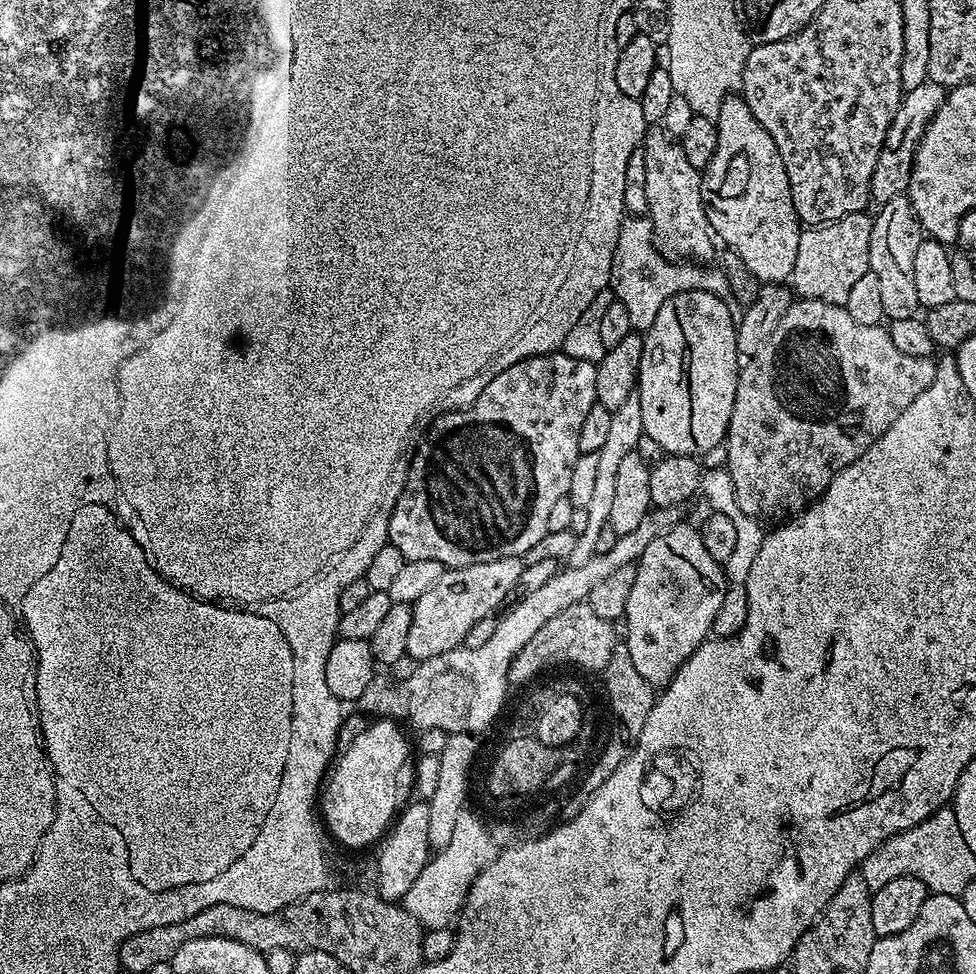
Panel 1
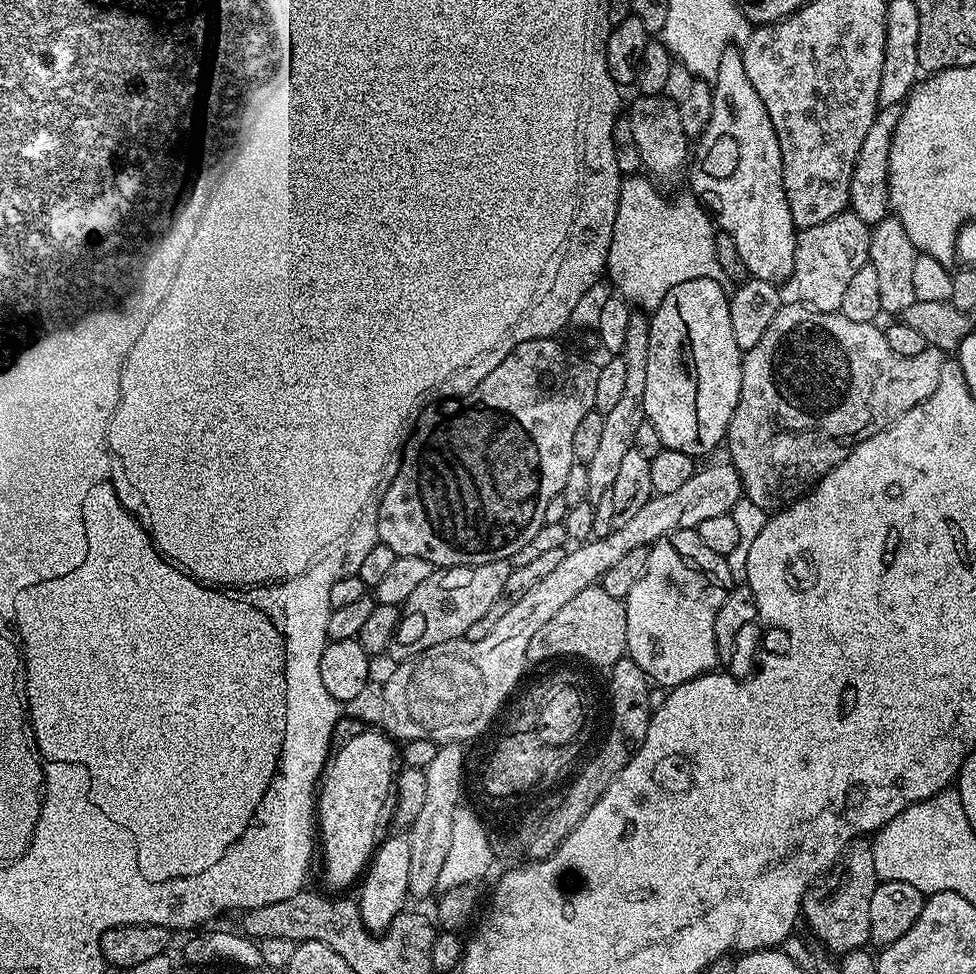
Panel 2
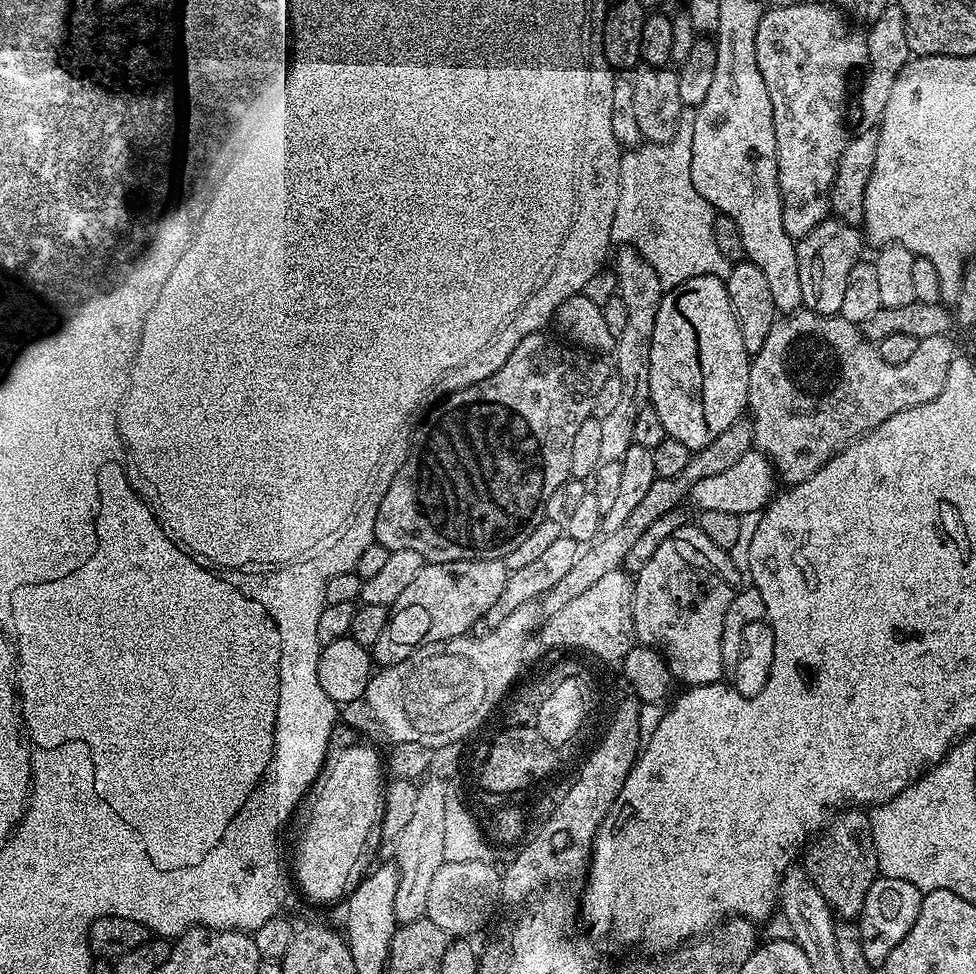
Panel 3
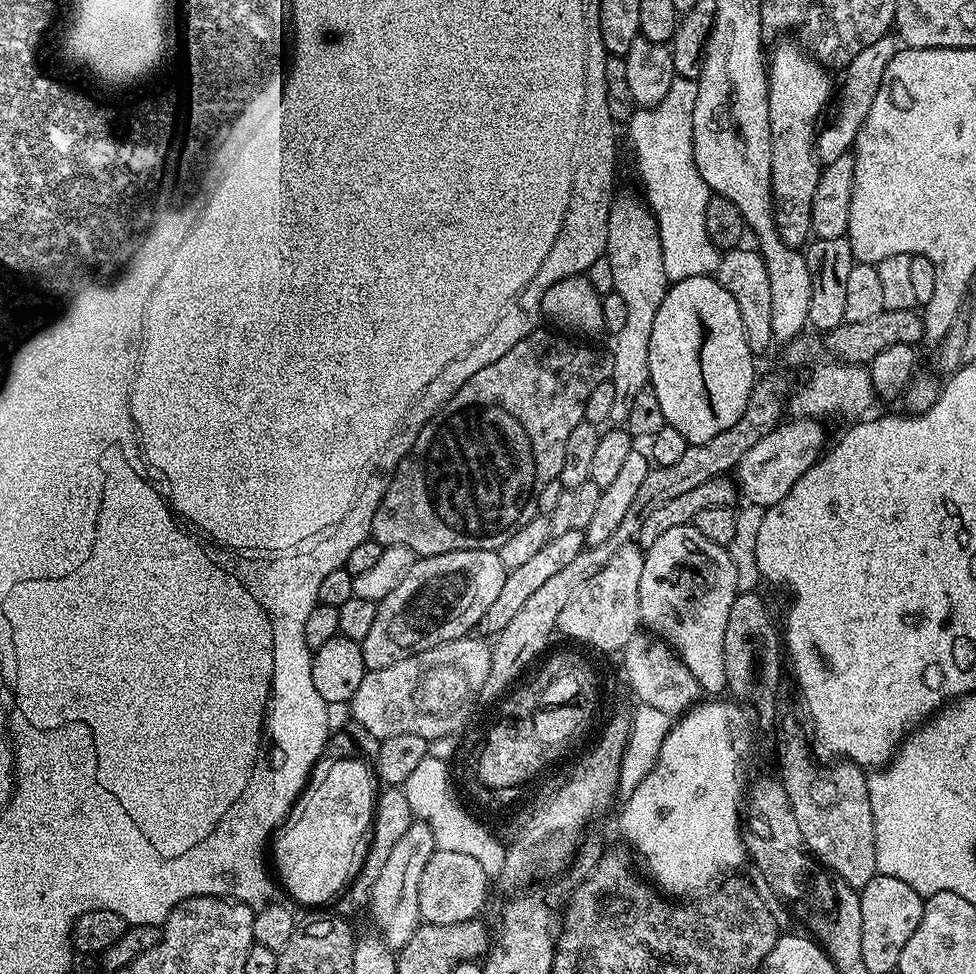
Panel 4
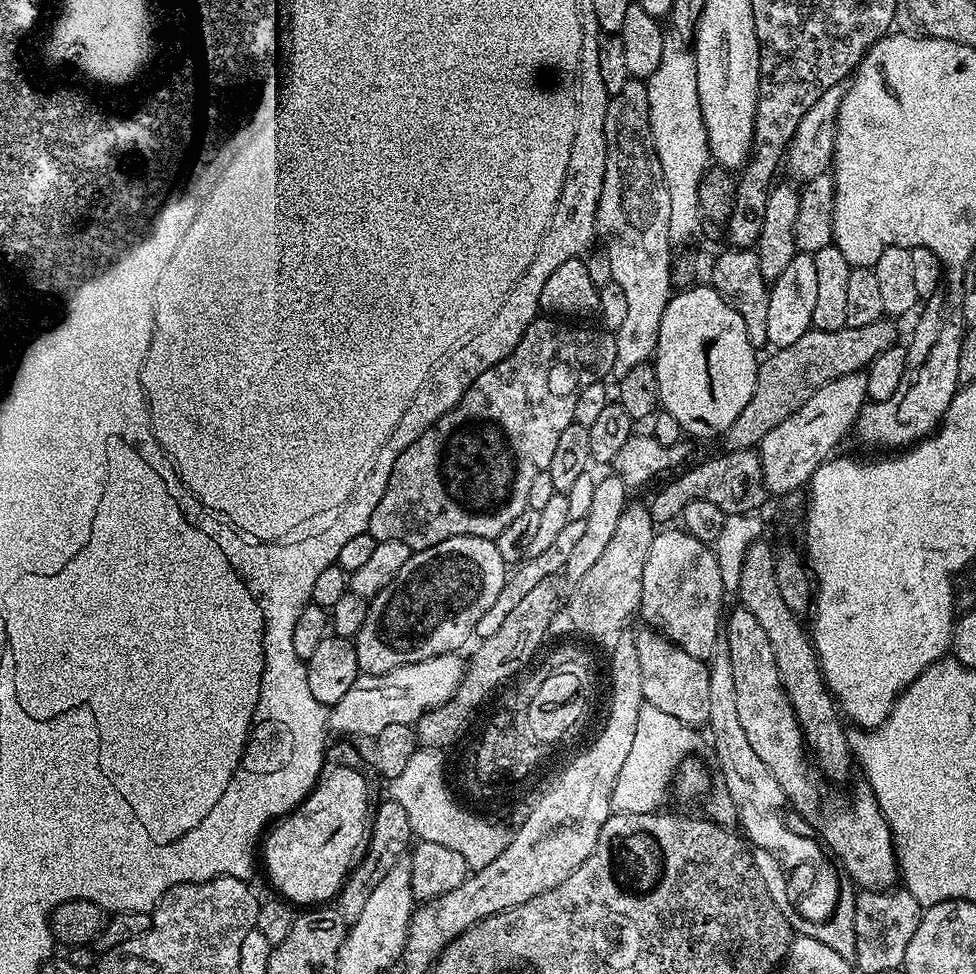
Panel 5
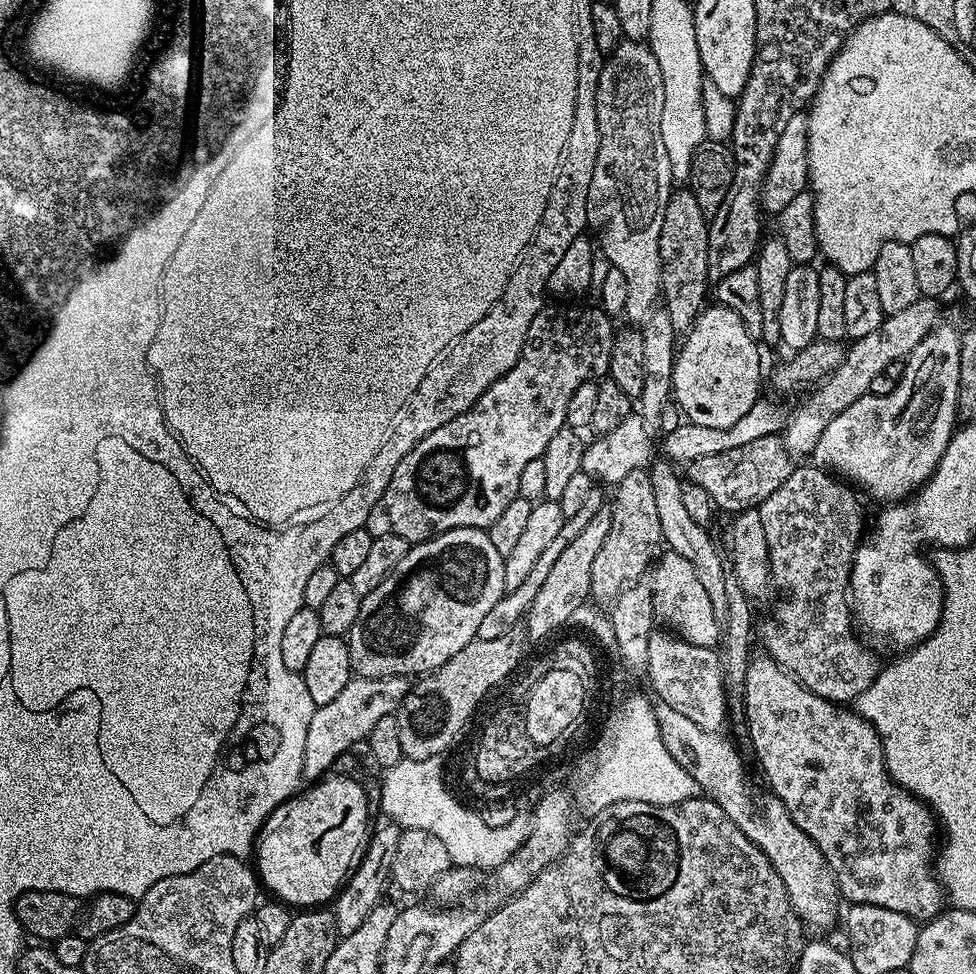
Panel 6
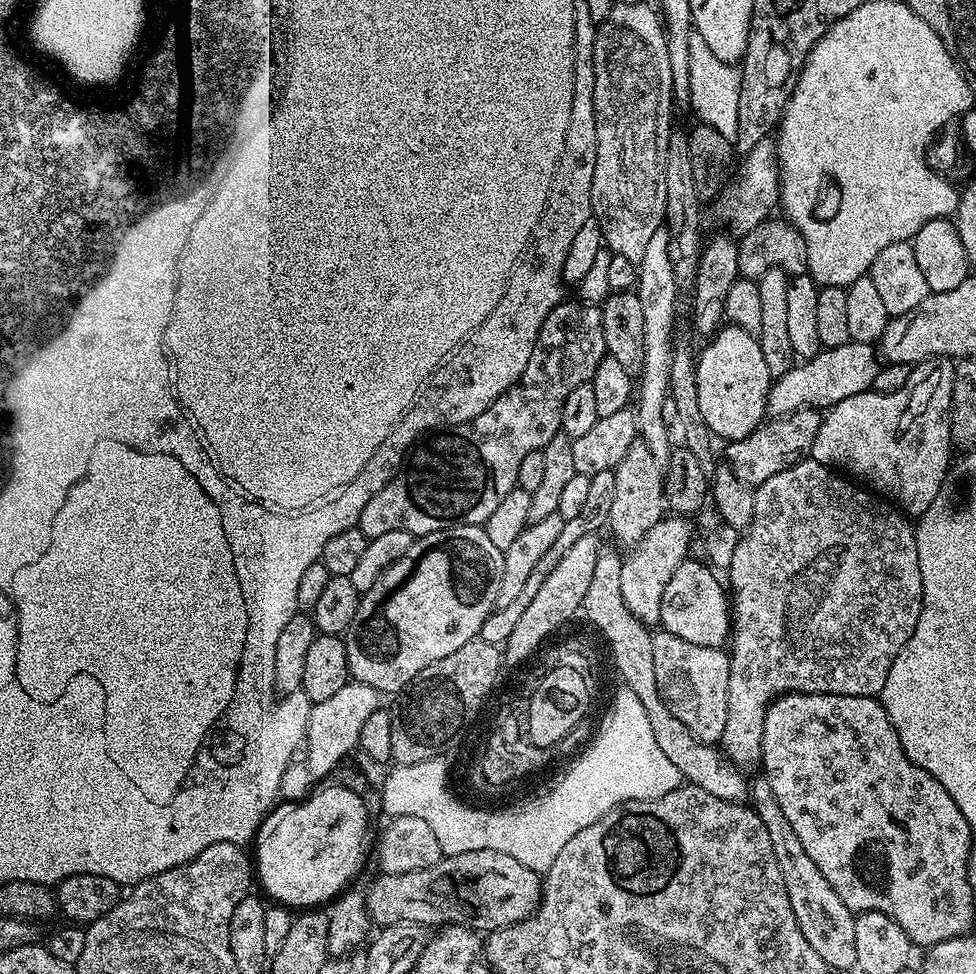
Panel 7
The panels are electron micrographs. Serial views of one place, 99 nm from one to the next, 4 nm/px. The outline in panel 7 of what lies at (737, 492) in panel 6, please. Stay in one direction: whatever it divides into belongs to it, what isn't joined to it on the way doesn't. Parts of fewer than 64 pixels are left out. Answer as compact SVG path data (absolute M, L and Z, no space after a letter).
M799 408L785 416L769 419L760 427L746 434L746 438L738 438L727 445L727 467L746 485L759 486L766 478L774 478L774 474L782 474L799 460L805 459L814 446L814 438L818 434L821 413L814 408Z

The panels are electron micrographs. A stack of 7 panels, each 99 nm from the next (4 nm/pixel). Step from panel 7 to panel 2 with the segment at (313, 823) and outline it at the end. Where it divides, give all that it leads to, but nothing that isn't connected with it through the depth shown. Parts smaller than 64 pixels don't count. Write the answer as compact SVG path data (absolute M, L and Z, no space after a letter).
M365 730L362 734L358 734L358 738L352 739L346 746L335 749L335 751L331 753L328 763L324 765L322 785L318 790L318 793L320 792L320 800L318 796L318 848L319 851L320 848L324 851L324 880L332 887L332 890L344 890L340 888L348 888L352 883L355 885L357 881L363 877L371 861L373 852L376 851L382 837L385 835L384 820L386 824L386 813L389 811L390 801L394 796L394 777L398 771L398 748L395 748L383 735L386 736L385 733L380 730Z

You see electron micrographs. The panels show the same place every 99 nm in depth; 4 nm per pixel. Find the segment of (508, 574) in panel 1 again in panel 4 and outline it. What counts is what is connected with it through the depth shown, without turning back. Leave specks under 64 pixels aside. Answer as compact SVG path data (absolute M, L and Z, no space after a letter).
M450 550L446 554L419 557L414 566L410 566L406 578L402 578L402 582L398 582L398 586L394 586L394 590L390 590L390 594L377 603L370 634L360 641L365 669L369 672L382 670L386 666L394 666L394 662L402 662L402 658L410 658L442 642L465 639L471 633L468 631L479 625L482 614L486 614L494 598L498 598L505 575L499 551Z

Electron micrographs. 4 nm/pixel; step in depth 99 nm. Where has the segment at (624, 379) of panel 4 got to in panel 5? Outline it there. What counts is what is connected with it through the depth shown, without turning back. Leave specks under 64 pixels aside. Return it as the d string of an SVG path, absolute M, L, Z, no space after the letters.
M640 78L625 79L620 96L613 95L604 109L604 137L606 138L606 170L600 201L596 207L596 234L610 258L611 283L622 286L626 294L626 319L614 333L616 338L617 377L625 376L634 366L653 359L658 342L658 326L669 300L674 295L674 272L671 266L674 243L670 234L670 197L660 172L656 151L648 135L648 90Z

